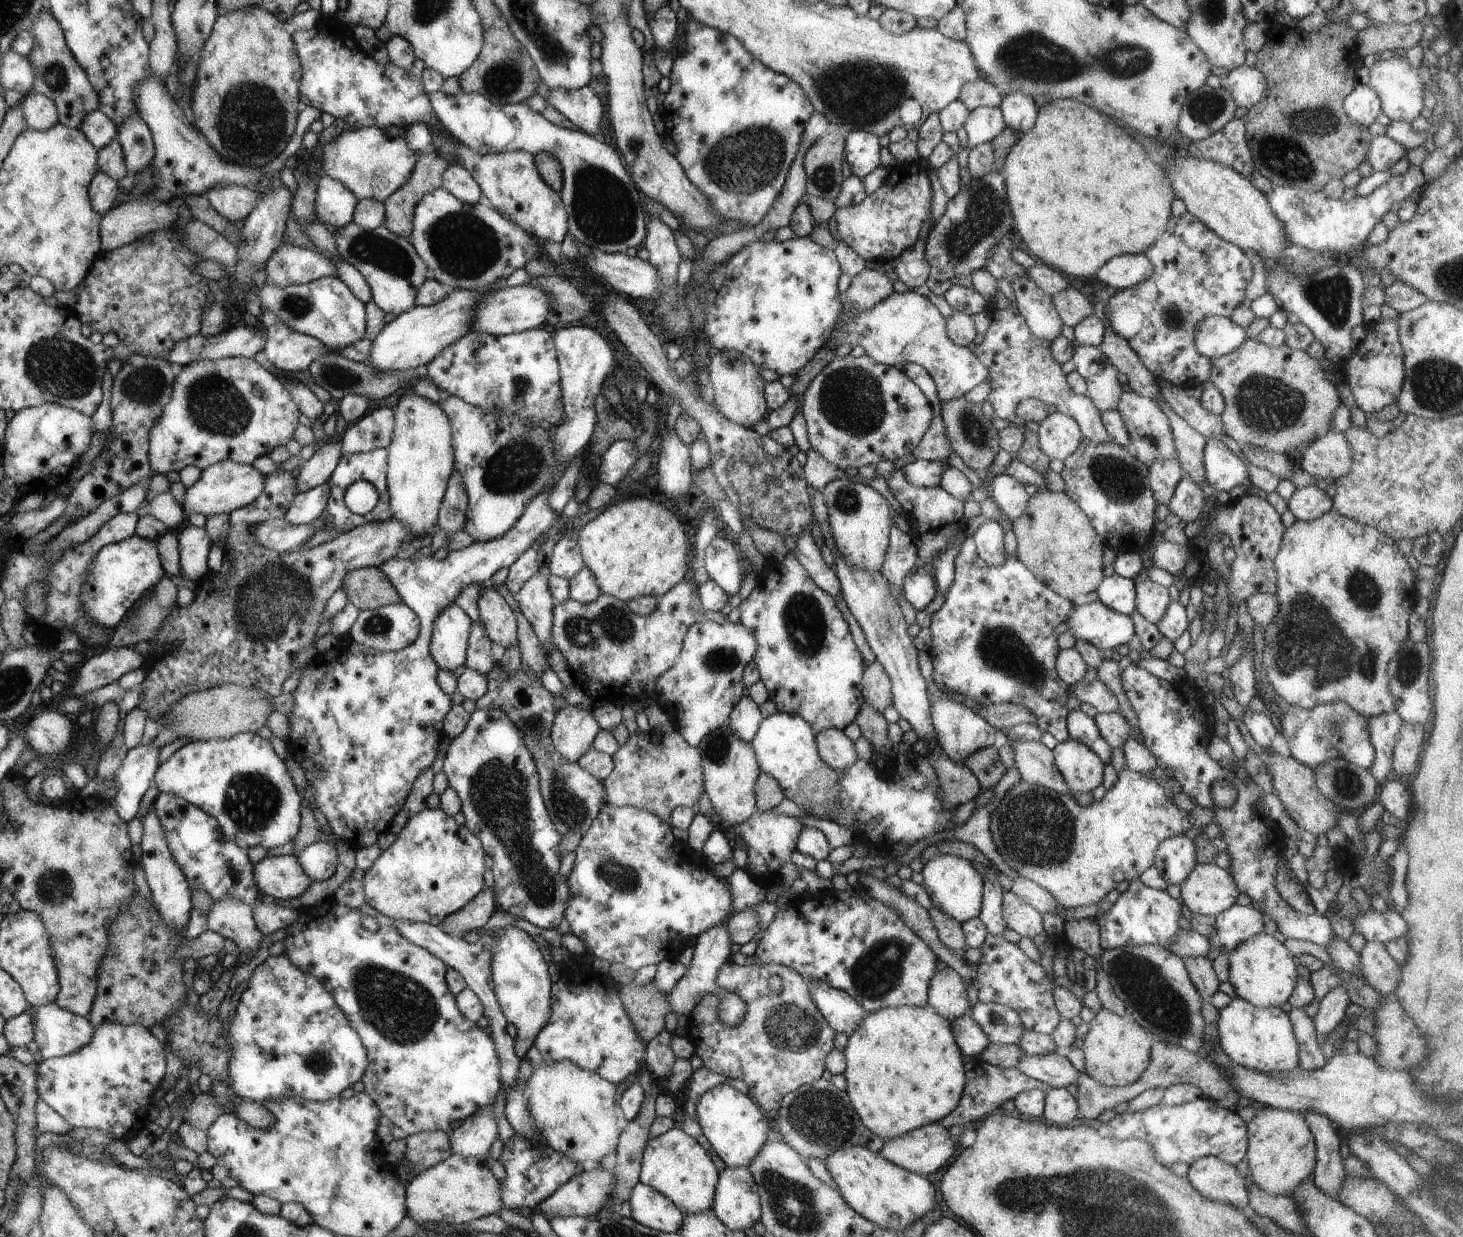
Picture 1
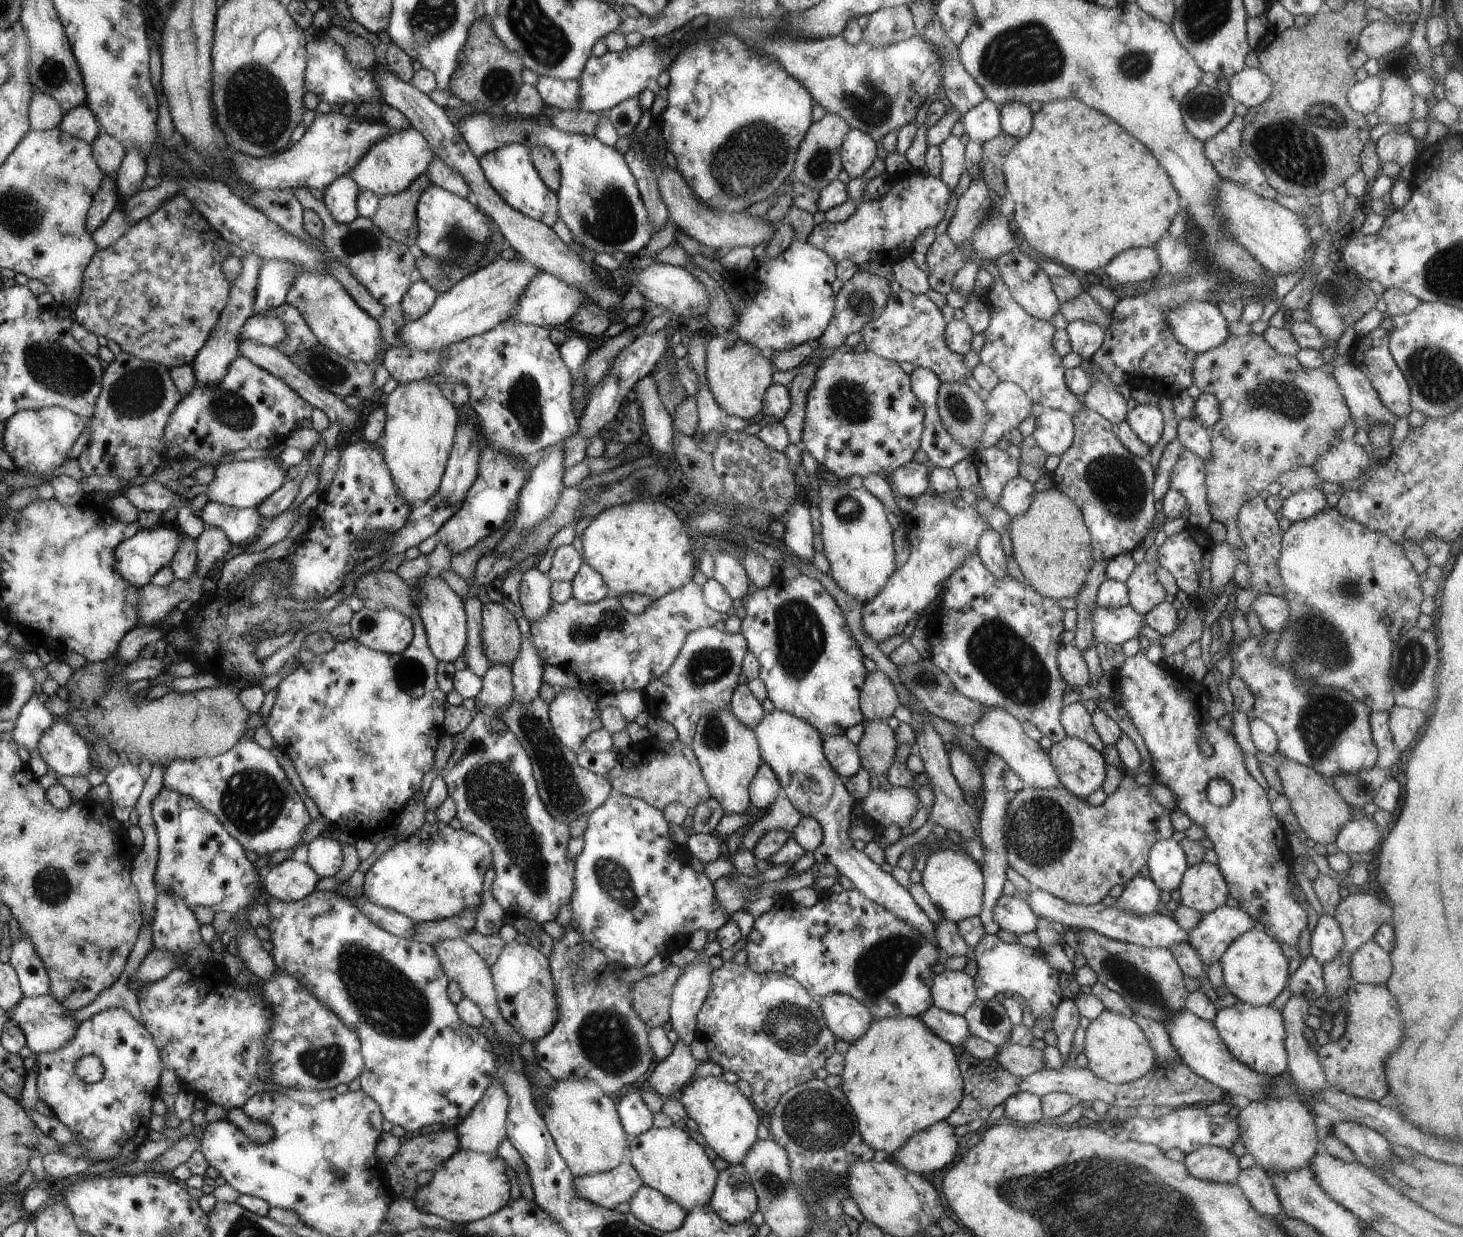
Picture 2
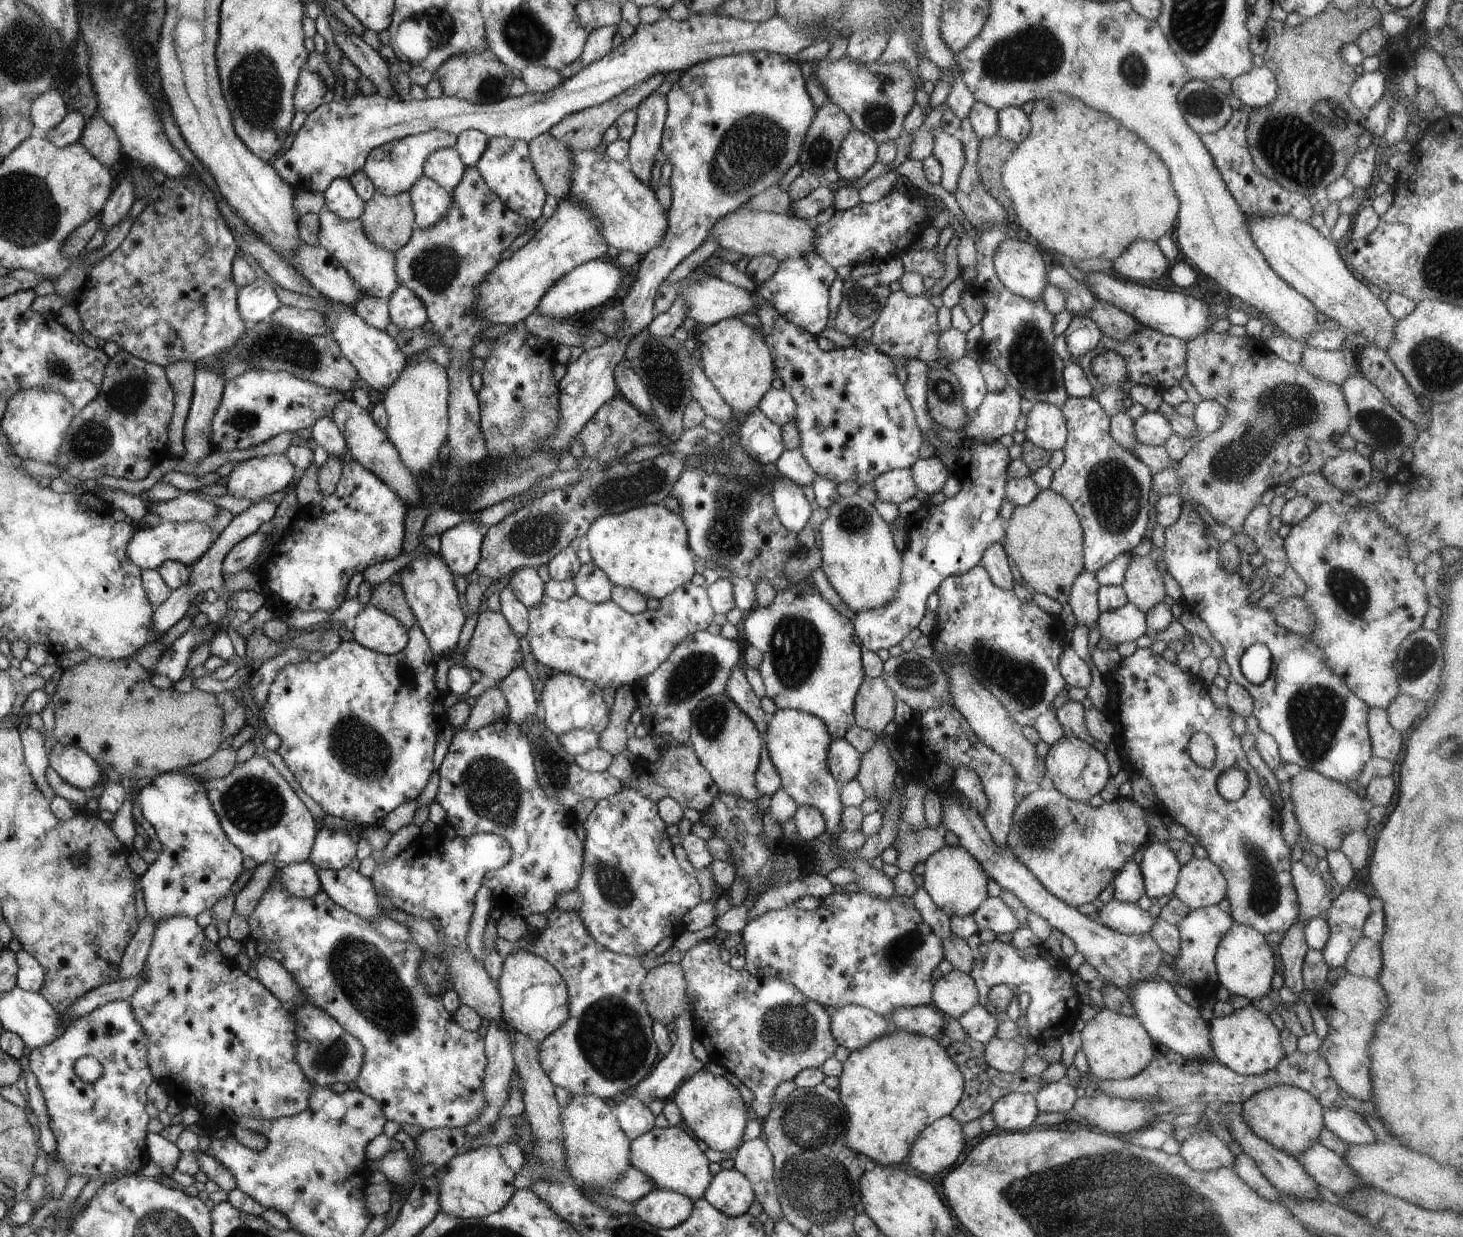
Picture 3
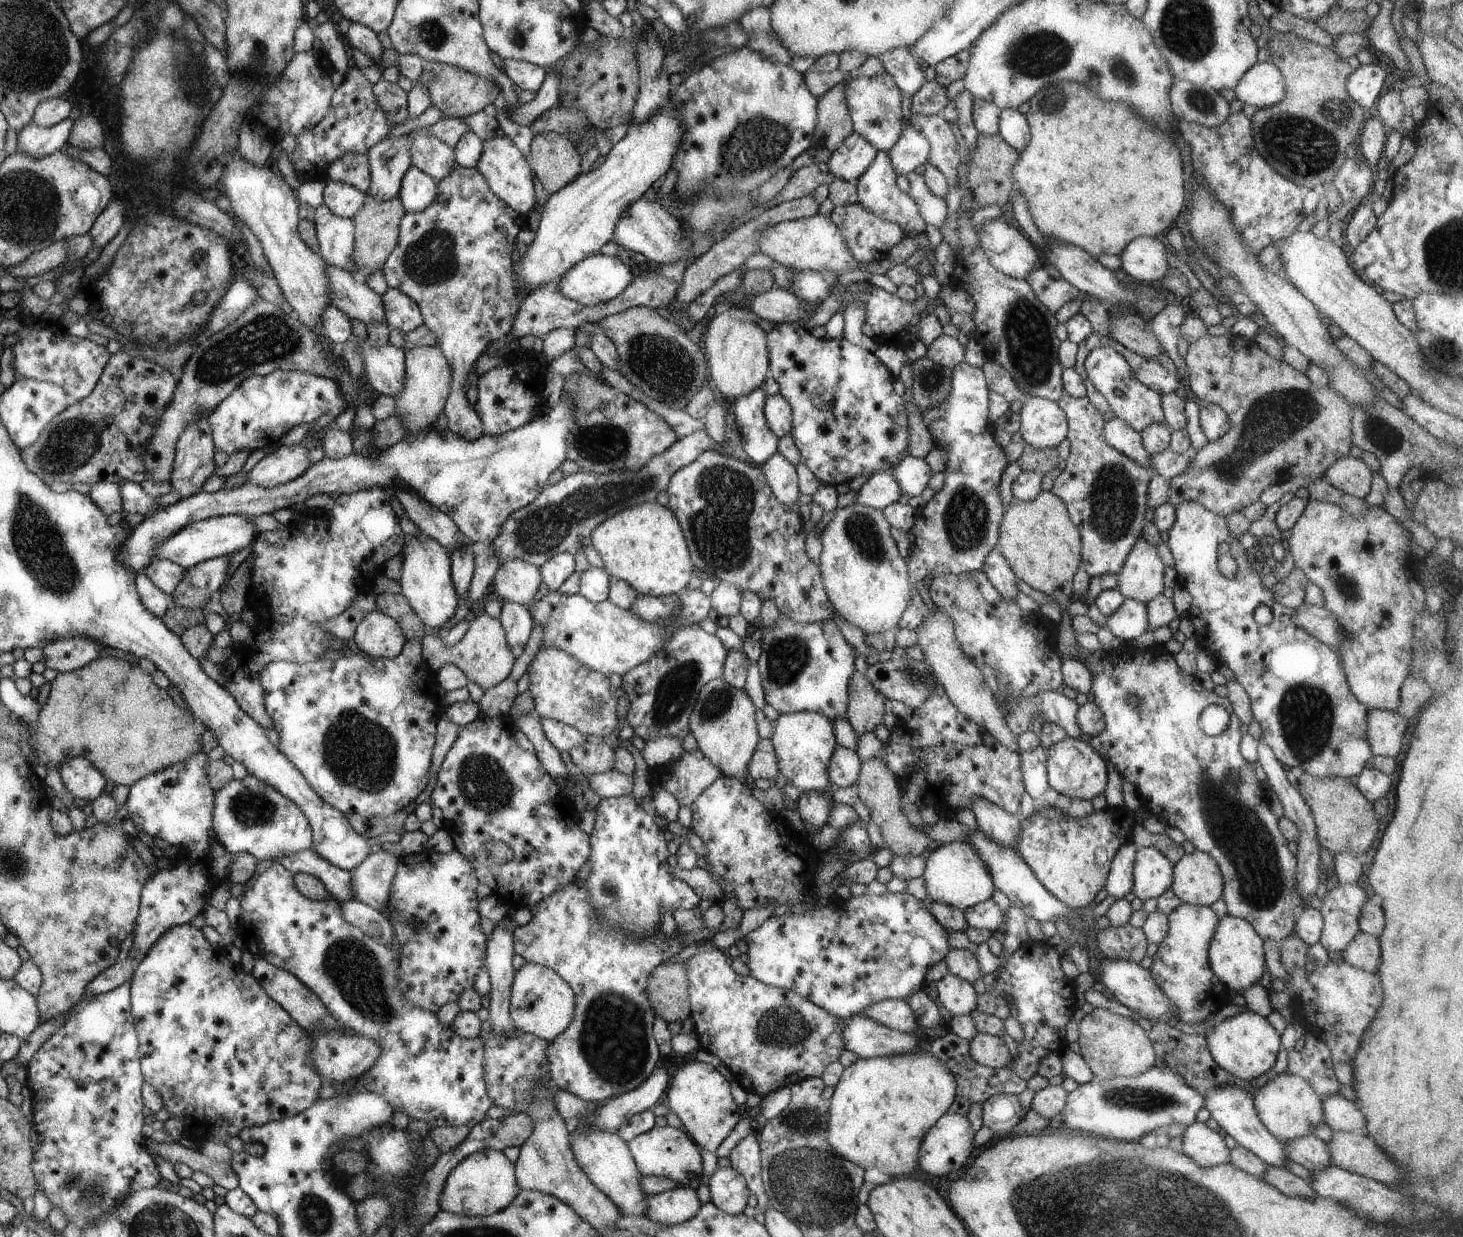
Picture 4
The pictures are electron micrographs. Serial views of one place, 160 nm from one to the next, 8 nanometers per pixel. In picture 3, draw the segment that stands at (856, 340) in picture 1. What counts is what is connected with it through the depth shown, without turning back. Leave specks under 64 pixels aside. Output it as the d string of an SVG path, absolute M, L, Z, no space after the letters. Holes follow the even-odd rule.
M903 291L892 292L871 328L872 338L868 343L880 353L890 356L895 362L920 360L928 363L942 358L938 349L938 340L942 332L937 322L937 309L924 295L908 295Z

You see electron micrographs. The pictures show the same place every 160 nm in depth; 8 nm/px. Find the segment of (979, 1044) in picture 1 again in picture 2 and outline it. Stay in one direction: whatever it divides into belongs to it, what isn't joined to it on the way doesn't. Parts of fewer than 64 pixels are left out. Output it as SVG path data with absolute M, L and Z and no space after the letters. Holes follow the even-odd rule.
M934 1005L916 1018L957 1051L961 1050L963 1042L971 1035L968 1023L962 1015L943 1011Z

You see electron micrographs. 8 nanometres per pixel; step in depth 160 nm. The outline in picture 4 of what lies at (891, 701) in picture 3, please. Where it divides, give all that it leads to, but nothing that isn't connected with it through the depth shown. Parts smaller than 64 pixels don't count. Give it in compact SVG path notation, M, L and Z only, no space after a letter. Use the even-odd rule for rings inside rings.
M855 671L848 686L849 702L845 719L853 727L854 733L861 735L874 732L878 725L884 723L886 698L875 690L875 687L866 679L865 674Z

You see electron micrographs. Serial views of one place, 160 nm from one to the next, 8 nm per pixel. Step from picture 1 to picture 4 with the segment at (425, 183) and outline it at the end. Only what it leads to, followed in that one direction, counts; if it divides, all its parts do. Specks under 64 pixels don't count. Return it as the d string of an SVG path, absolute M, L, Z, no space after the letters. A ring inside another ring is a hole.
M368 195L363 209L351 219L355 223L355 253L352 254L352 261L355 263L356 276L360 280L383 269L399 242L399 224L405 213L407 210L398 196L390 201L380 201Z

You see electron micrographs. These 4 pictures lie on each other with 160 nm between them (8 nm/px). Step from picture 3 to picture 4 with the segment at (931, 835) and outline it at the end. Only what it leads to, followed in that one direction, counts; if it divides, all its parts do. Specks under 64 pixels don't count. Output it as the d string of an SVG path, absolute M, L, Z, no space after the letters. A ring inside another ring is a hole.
M879 758L861 762L861 770L854 785L859 802L864 803L870 809L870 819L882 831L885 847L890 849L893 855L919 857L926 851L932 839L925 834L924 830L917 831L910 824L901 806L901 791L896 778L885 764Z

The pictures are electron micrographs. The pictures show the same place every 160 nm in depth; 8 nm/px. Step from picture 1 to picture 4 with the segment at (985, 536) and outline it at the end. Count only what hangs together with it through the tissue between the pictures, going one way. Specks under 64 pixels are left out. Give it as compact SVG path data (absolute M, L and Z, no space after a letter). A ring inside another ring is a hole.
M998 548L988 554L981 572L1004 600L1016 601L1018 599L1018 579Z

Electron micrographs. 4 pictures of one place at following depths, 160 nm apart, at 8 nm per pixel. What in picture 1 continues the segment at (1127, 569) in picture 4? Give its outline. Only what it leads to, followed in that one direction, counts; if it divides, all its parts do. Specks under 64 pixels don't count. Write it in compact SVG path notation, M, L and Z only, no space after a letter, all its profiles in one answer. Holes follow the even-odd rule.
M1149 577L1143 582L1135 584L1135 591L1135 609L1152 623L1156 623L1164 616L1167 606L1170 606L1170 603L1175 599L1173 590L1153 582Z

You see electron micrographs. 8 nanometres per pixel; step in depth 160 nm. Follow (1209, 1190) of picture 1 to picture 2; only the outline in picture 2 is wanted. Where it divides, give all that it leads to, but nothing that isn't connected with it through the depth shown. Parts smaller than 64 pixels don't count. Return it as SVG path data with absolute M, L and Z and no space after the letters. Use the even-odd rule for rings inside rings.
M1216 1145L1201 1146L1187 1154L1183 1163L1192 1176L1219 1183L1236 1183L1241 1171L1233 1151Z

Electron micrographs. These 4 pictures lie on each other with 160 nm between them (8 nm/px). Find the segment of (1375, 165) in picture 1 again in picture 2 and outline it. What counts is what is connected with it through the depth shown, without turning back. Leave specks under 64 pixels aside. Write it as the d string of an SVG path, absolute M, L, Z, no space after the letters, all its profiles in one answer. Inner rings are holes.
M1387 132L1375 145L1382 164L1388 161L1397 162L1401 167L1416 164L1416 157L1420 153L1414 138L1408 133Z

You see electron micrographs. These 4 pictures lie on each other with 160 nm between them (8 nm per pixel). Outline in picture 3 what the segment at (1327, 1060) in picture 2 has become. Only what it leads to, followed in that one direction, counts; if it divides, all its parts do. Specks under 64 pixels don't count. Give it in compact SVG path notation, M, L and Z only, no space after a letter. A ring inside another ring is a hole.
M1346 973L1336 982L1327 982L1316 990L1317 1007L1328 1021L1328 1036L1319 1052L1324 1056L1334 1082L1339 1089L1360 1101L1371 1101L1374 1090L1370 1077L1368 1046L1374 1038L1376 1024L1388 1012L1388 994L1376 979Z

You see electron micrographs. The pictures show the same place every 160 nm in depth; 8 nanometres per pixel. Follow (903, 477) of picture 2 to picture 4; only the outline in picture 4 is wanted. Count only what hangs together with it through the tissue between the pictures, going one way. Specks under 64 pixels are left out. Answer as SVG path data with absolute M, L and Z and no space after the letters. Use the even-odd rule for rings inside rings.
M891 471L873 474L856 493L856 503L882 511L886 506L896 503L902 495L900 484Z

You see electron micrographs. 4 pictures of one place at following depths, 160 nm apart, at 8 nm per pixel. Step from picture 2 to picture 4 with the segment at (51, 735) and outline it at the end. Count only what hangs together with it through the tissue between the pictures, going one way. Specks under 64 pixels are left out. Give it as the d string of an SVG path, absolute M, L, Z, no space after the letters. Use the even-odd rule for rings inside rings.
M73 757L59 766L59 773L64 786L72 797L91 804L96 801L106 788L103 773L83 757Z

